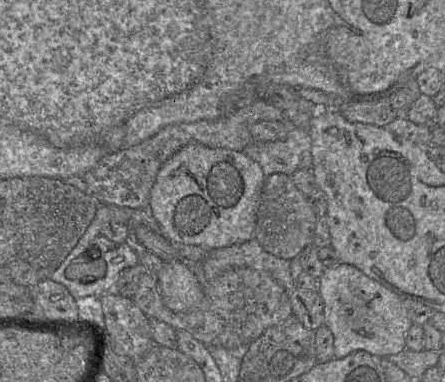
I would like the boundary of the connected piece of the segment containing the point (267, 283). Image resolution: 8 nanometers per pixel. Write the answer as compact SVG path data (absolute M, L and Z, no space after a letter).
M249 267L229 269L204 286L204 300L196 310L175 313L162 300L154 274L145 272L140 278L133 302L148 317L185 330L207 347L233 349L251 344L268 328L292 315L291 302L283 287L269 274Z

